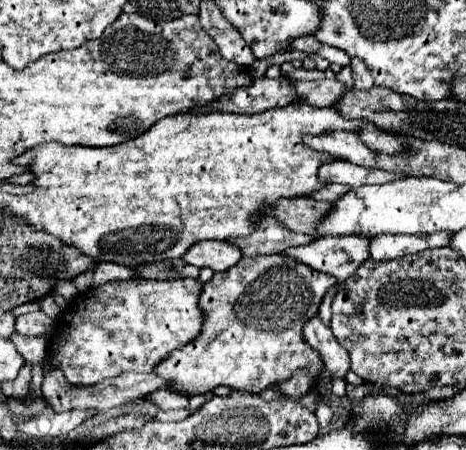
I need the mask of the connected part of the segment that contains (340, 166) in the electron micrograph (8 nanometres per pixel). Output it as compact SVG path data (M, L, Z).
M334 160L320 168L322 182L338 182L338 184L348 184L352 188L360 188L360 186L368 184L366 178L368 178L366 168L356 166L352 162L344 162L344 160Z

